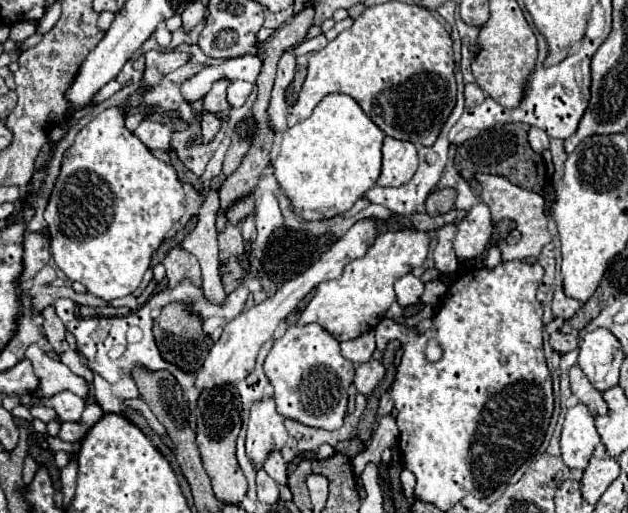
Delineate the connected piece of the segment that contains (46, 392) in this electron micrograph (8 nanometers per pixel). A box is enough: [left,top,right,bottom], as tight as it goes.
[25,344,87,398]

